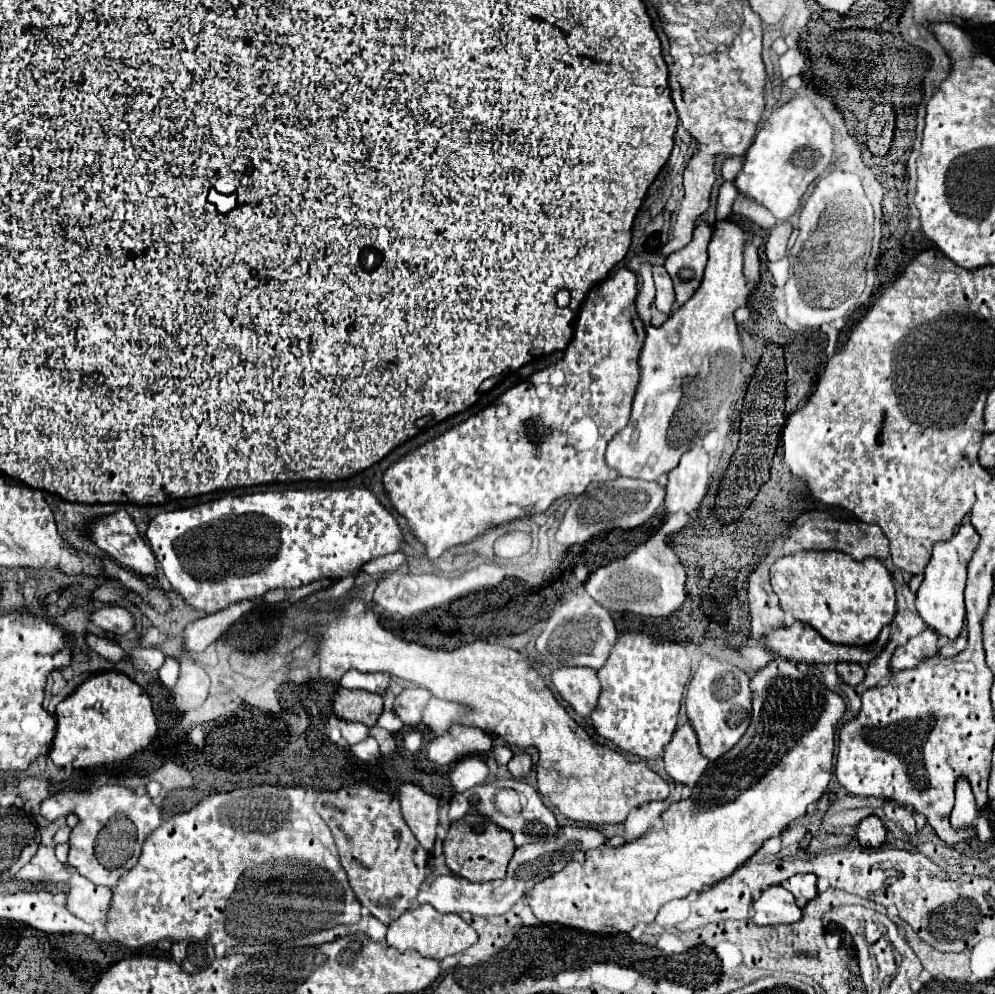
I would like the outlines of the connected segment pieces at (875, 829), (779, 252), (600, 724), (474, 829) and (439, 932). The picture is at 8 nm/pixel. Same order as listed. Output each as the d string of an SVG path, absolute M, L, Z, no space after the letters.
M874 815L860 821L856 831L858 831L858 841L860 841L862 847L874 847L876 849L886 841L886 827Z
M786 221L786 223L778 223L770 235L768 235L768 241L766 241L766 257L768 261L778 261L782 257L788 255L788 237L792 233L792 225Z
M628 631L618 635L618 643L614 645L606 665L598 669L598 679L602 685L598 705L592 711L590 719L596 733L608 741L612 741L622 751L628 751L642 759L658 759L664 753L664 745L672 739L676 731L676 719L680 711L682 691L690 679L690 657L686 649L678 643L658 643L646 633Z
M466 815L466 819L454 821L450 825L448 837L444 839L444 855L446 855L446 865L448 869L474 883L486 883L494 879L504 879L506 867L516 851L516 845L512 841L512 835L490 823L488 819L482 819L480 815Z
M416 905L402 913L394 923L388 927L386 943L398 951L408 951L414 949L422 953L424 957L434 957L434 959L444 959L448 955L456 955L466 951L470 945L478 941L478 933L456 913L438 913L430 905Z

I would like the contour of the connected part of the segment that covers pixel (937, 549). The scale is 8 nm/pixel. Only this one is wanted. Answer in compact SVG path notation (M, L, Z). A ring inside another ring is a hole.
M964 521L958 529L958 533L946 541L936 543L932 551L932 559L926 565L924 581L916 593L916 611L924 619L924 623L936 631L940 637L948 637L950 641L960 635L964 617L966 617L966 605L964 605L964 585L966 585L966 565L978 547L978 533L970 525L970 521Z

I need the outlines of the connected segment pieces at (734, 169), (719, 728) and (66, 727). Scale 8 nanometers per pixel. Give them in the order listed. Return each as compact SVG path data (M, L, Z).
M730 157L730 159L726 159L724 165L722 165L724 181L734 181L736 175L740 173L740 169L742 169L742 163L744 163L744 157Z
M704 657L698 671L694 673L686 693L686 717L694 727L700 753L706 759L718 759L720 755L730 751L744 735L752 711L752 691L748 685L750 677L744 671L712 657Z
M104 671L86 679L70 697L58 703L54 715L56 735L48 755L58 767L72 763L80 769L124 761L132 753L144 749L156 733L150 695L128 675L118 671Z

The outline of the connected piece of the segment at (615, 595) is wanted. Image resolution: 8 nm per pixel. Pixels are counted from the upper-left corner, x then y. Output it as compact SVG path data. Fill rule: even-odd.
M652 535L630 555L614 559L604 567L598 567L586 581L588 595L592 595L592 599L608 611L628 611L646 617L666 617L676 611L686 599L686 575L676 553L666 545L664 539L666 535Z

